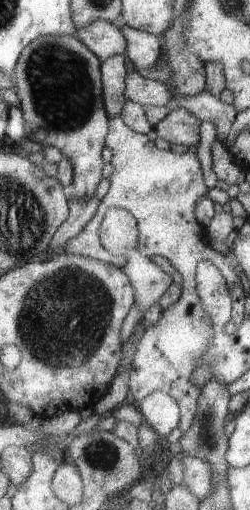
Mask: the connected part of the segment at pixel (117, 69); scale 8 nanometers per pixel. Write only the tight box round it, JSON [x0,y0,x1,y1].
[101,54,128,119]

